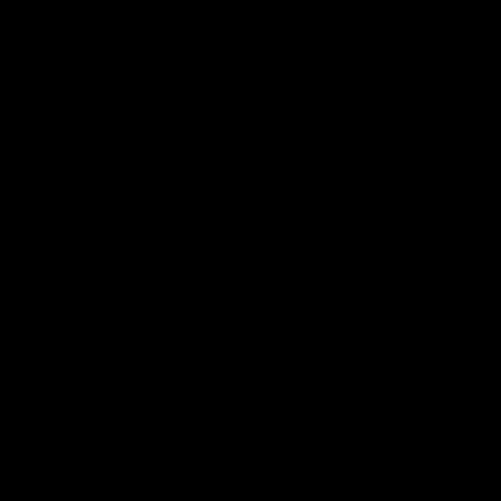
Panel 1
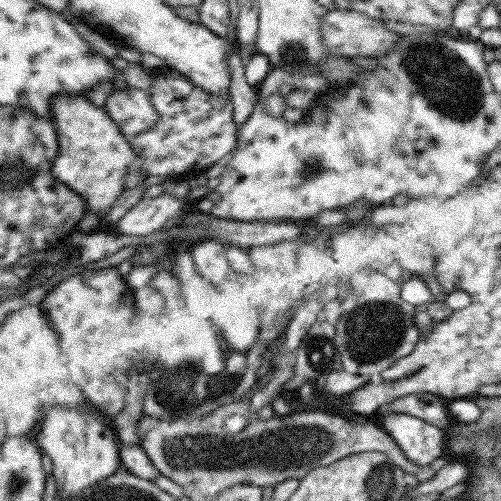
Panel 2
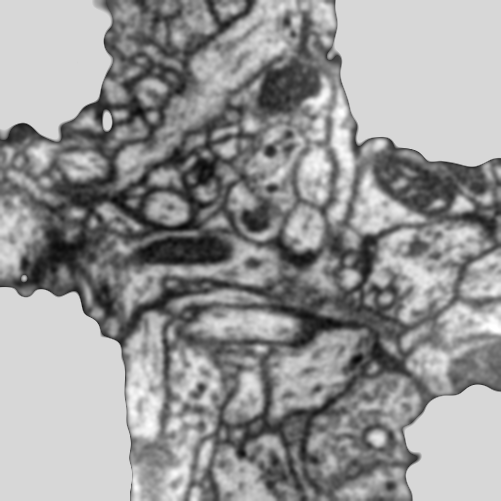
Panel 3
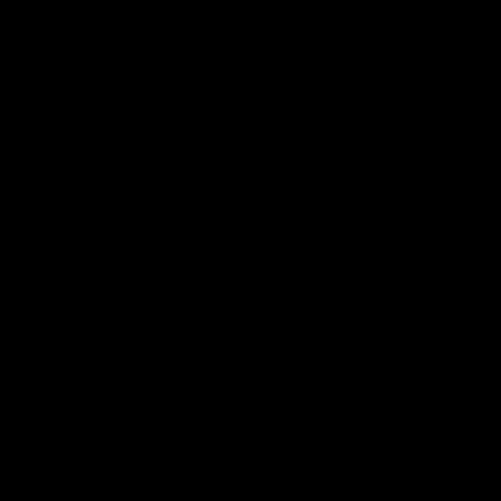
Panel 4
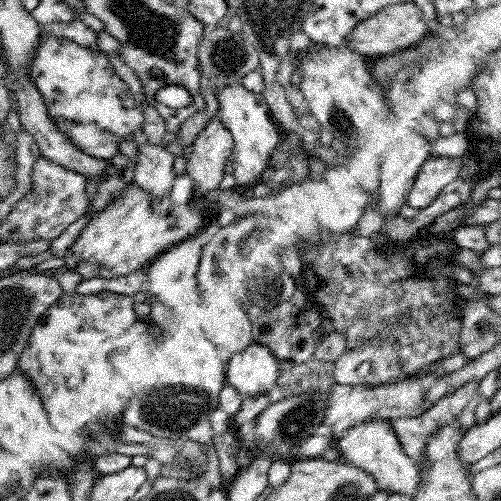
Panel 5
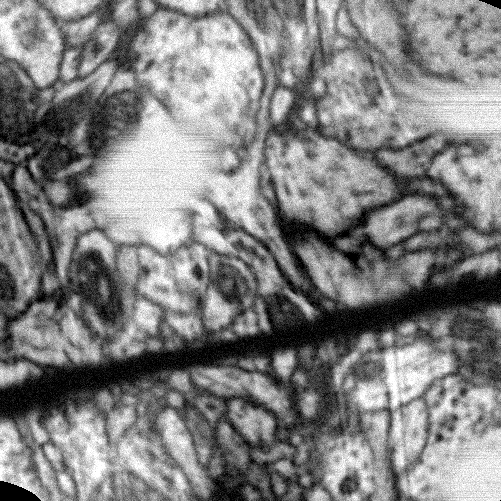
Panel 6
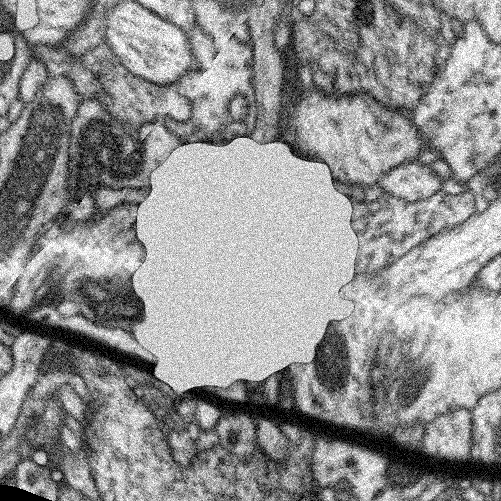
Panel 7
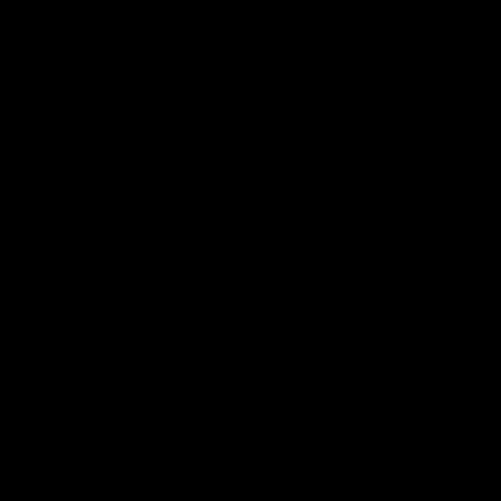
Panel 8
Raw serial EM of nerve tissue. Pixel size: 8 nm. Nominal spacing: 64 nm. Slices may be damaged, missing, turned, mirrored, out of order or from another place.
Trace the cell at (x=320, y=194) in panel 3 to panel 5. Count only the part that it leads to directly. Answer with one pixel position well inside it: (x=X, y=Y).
(x=254, y=373)

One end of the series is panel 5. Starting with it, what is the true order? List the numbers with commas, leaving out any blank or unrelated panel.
5, 6, 3, 7, 2

